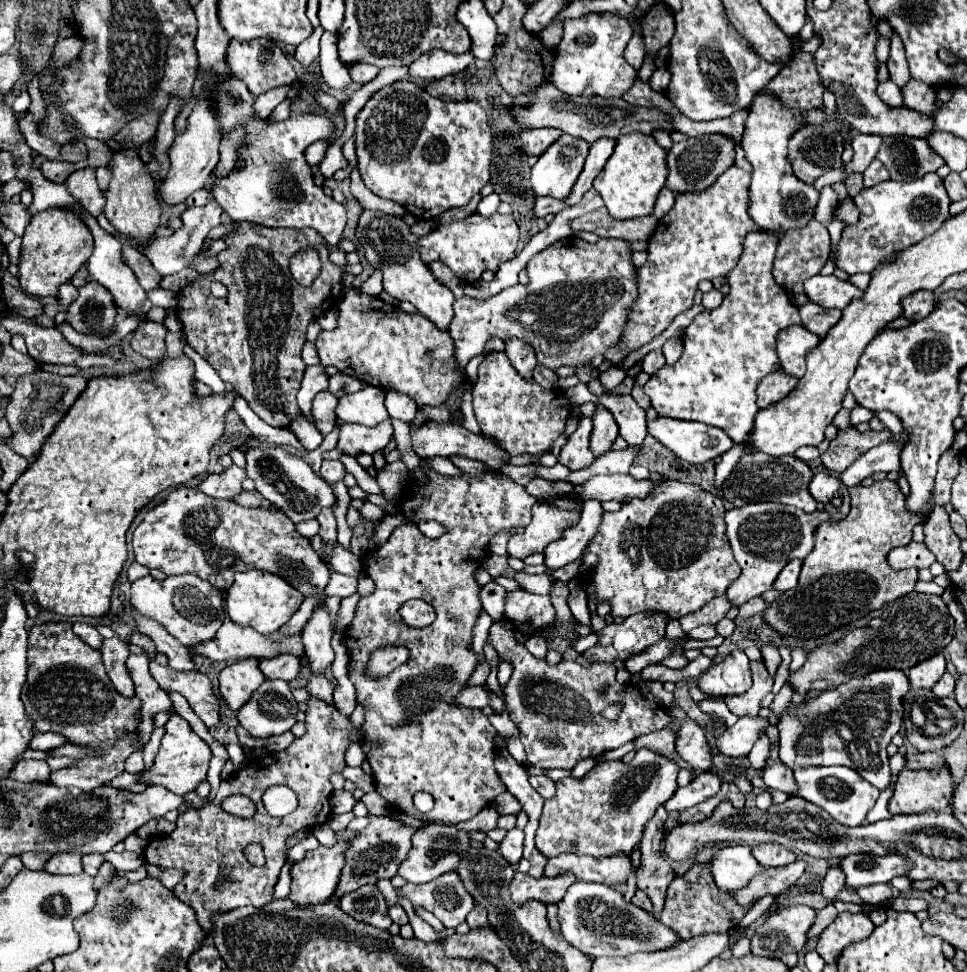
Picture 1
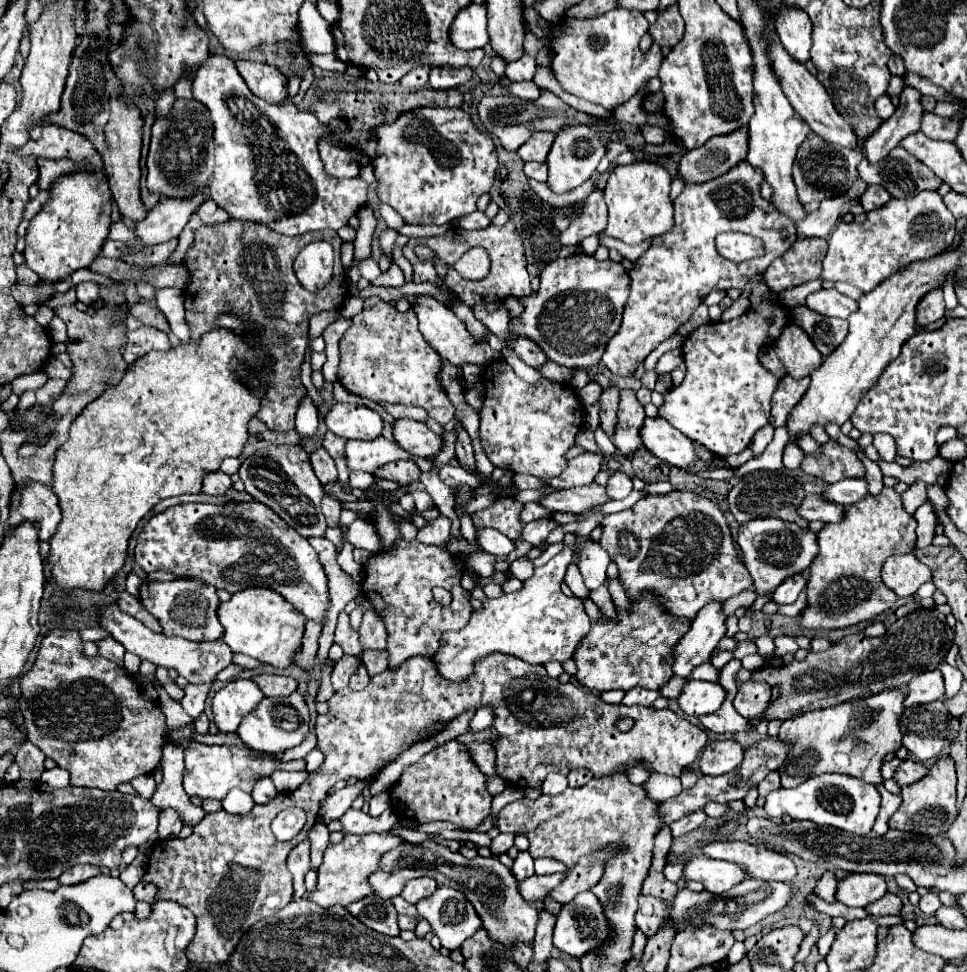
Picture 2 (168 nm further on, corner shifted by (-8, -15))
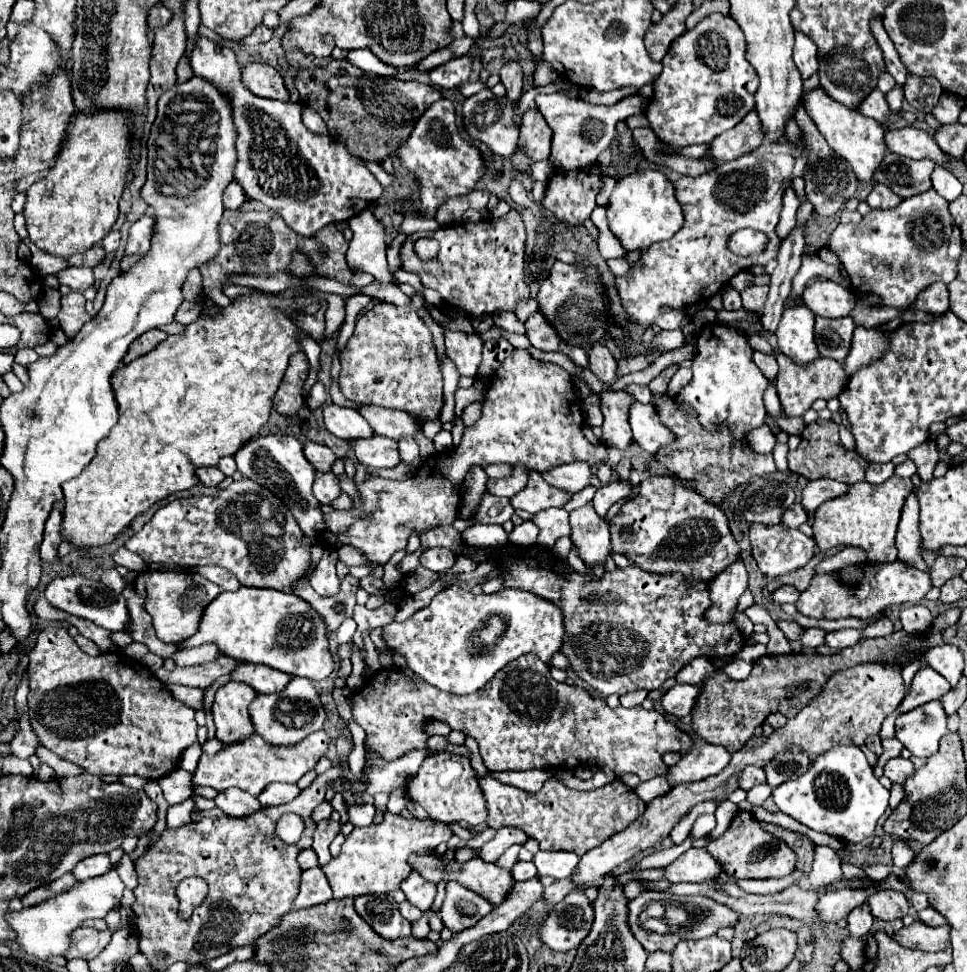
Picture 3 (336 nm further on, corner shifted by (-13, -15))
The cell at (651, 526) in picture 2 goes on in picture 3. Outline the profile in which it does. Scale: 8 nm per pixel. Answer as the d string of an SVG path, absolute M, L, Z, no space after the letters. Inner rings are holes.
M650 477L640 483L640 495L622 505L618 515L610 521L612 551L628 557L630 563L638 565L648 573L682 573L688 583L710 583L726 567L738 561L740 545L728 529L728 519L718 505L708 503L702 495L678 487L672 477Z

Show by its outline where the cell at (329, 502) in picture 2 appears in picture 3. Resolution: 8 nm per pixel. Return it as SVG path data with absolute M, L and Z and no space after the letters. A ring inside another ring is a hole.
M318 473L318 479L314 481L314 495L318 501L322 501L324 505L330 505L332 501L338 499L340 493L342 491L340 491L338 479L332 473L328 473L328 475Z

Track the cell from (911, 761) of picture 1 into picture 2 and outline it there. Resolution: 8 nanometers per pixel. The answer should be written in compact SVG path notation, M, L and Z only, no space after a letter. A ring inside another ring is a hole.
M905 759L905 761L895 769L893 779L897 781L899 787L905 787L905 785L909 785L909 783L919 781L919 777L923 777L927 771L929 771L929 769L927 769L923 763L919 763L919 761L911 761L911 759Z

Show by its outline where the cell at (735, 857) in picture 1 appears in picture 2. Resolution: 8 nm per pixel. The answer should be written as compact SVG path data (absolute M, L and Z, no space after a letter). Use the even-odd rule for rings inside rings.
M701 851L693 855L683 867L685 881L699 881L707 891L715 895L719 895L721 891L729 891L731 887L741 883L745 877L747 873L739 865L705 857Z

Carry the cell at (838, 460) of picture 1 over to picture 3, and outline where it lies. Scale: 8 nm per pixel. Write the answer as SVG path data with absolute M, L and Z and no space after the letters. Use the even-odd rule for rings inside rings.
M818 419L816 423L808 425L802 431L800 439L802 441L800 441L798 449L788 453L790 471L806 477L808 481L816 481L816 479L822 479L822 477L836 479L836 481L842 481L842 483L848 483L848 485L864 481L864 473L866 473L868 461L862 455L858 455L856 451L846 451L842 447L840 437L838 437L838 425L834 421Z

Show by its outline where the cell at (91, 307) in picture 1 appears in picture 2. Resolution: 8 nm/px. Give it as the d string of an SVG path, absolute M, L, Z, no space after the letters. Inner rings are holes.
M85 281L75 285L75 295L77 301L83 301L85 305L93 305L99 299L99 285L93 281Z

